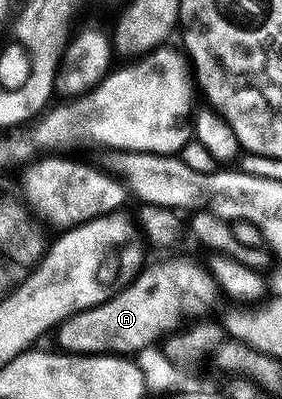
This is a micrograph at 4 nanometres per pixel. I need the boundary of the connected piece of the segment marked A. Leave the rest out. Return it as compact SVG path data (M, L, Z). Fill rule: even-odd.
M164 259L161 263L145 266L140 274L126 287L120 288L115 295L108 298L105 303L99 303L97 307L91 307L85 311L74 313L68 319L63 319L60 326L55 328L55 346L61 352L69 355L123 355L135 356L135 351L144 351L152 342L163 340L170 332L173 332L184 320L188 313L192 317L200 317L216 303L218 287L213 278L203 266L195 267L184 259Z

